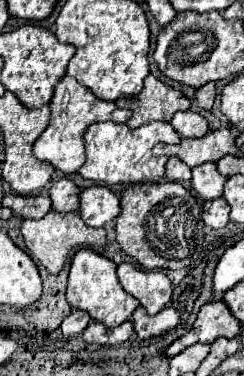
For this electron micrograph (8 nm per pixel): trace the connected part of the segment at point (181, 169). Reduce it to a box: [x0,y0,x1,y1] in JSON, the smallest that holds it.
[165,157,191,183]

